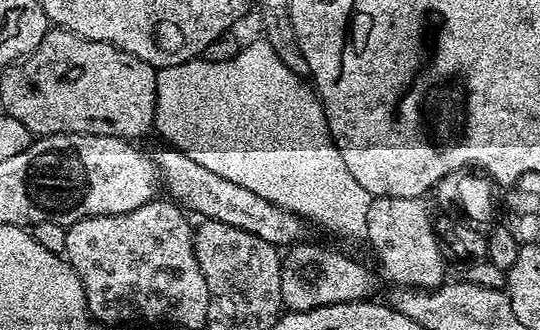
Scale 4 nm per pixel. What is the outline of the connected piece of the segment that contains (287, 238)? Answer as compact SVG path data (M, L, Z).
M162 148L166 149L152 153L152 160L158 167L161 188L170 192L167 193L169 200L175 205L191 214L199 213L199 218L242 228L277 247L289 247L307 240L307 222L292 211L268 203L268 199L260 199L256 191L248 191L248 187L240 187L240 183L232 183L232 179L224 179L224 175L216 175L216 171L208 171L208 167L200 167L200 163L179 149Z

